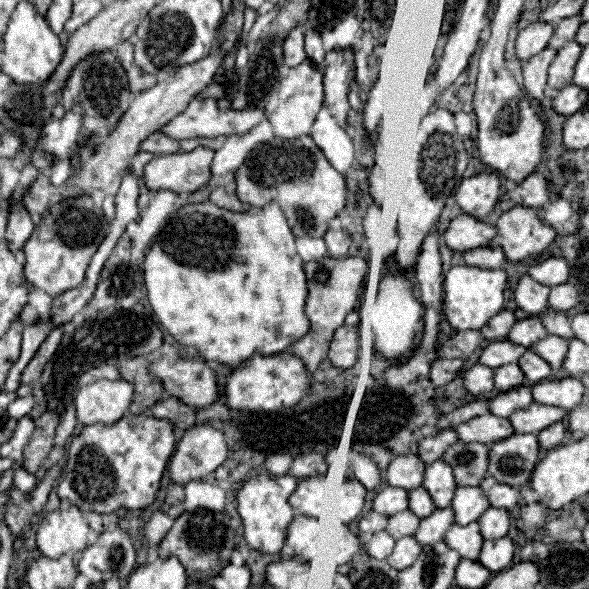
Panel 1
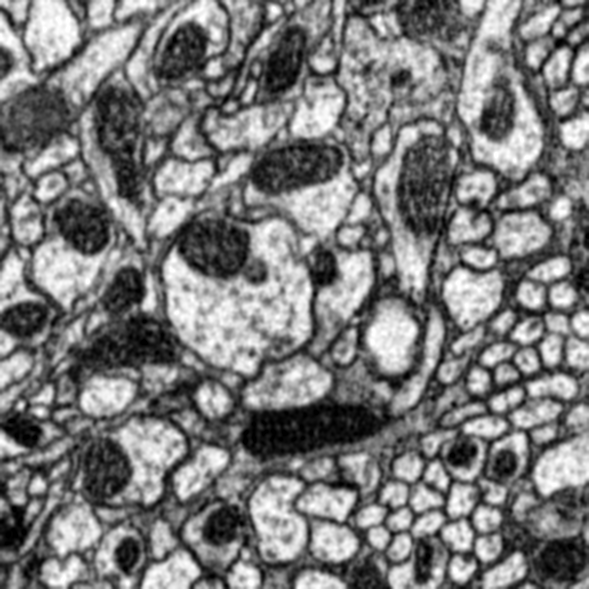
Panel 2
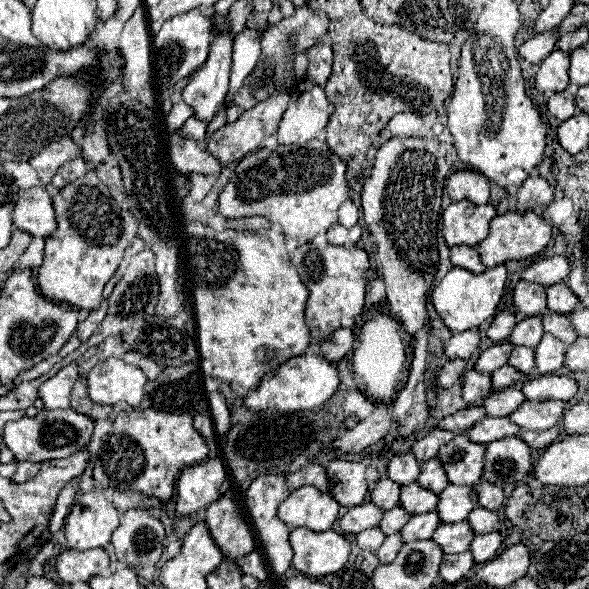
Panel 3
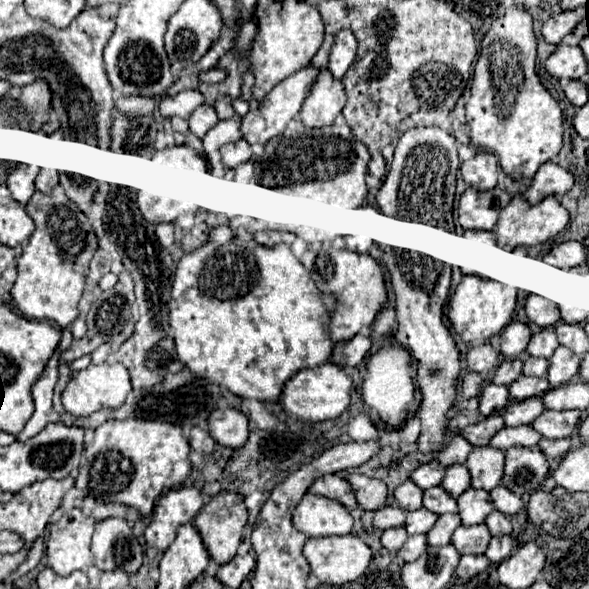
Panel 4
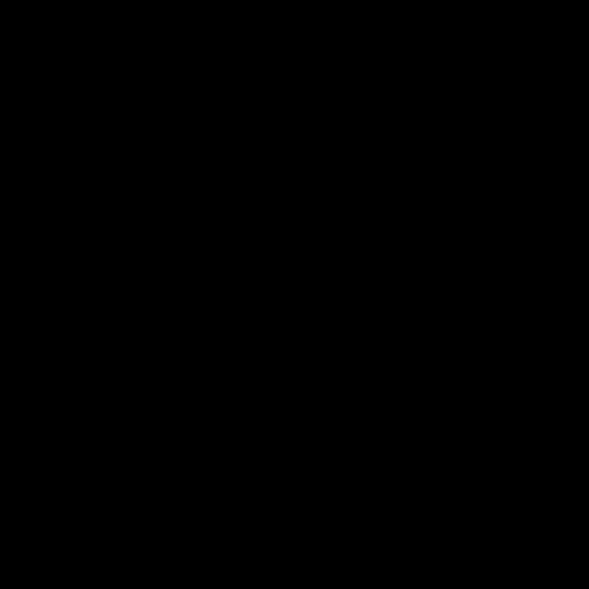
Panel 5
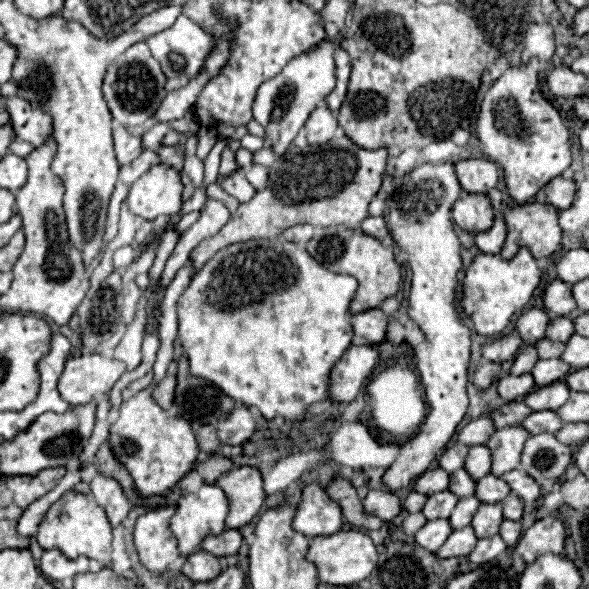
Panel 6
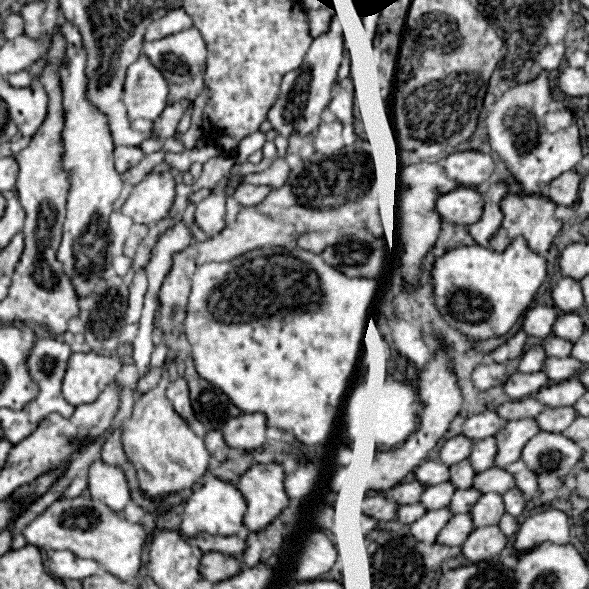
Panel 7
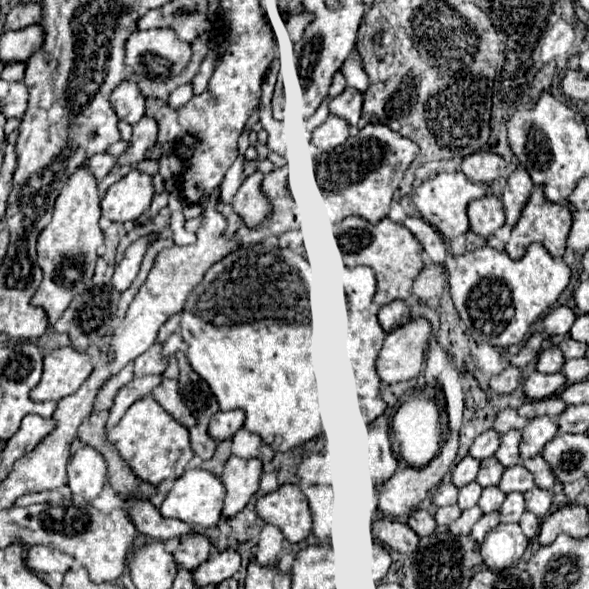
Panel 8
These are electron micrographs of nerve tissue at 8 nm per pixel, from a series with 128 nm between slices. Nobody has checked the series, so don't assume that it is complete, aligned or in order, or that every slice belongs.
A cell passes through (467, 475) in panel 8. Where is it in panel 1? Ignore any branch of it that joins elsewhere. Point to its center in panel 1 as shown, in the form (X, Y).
(391, 501)

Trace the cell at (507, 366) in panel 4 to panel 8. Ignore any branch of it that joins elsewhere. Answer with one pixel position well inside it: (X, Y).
(551, 361)

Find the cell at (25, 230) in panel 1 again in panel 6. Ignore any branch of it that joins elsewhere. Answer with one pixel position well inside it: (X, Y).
(0, 204)

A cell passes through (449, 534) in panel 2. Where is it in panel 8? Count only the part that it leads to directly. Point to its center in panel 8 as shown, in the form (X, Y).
(514, 506)

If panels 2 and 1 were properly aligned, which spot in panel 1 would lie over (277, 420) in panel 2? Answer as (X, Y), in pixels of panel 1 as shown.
(274, 420)

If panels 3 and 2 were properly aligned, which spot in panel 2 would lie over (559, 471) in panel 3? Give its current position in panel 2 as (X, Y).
(568, 469)

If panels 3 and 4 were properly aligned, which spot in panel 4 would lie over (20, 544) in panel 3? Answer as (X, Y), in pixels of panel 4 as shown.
(1, 566)

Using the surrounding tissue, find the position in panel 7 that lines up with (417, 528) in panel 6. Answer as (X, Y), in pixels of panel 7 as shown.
(401, 521)

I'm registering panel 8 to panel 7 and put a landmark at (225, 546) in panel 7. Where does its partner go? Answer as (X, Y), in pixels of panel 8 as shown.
(197, 541)

